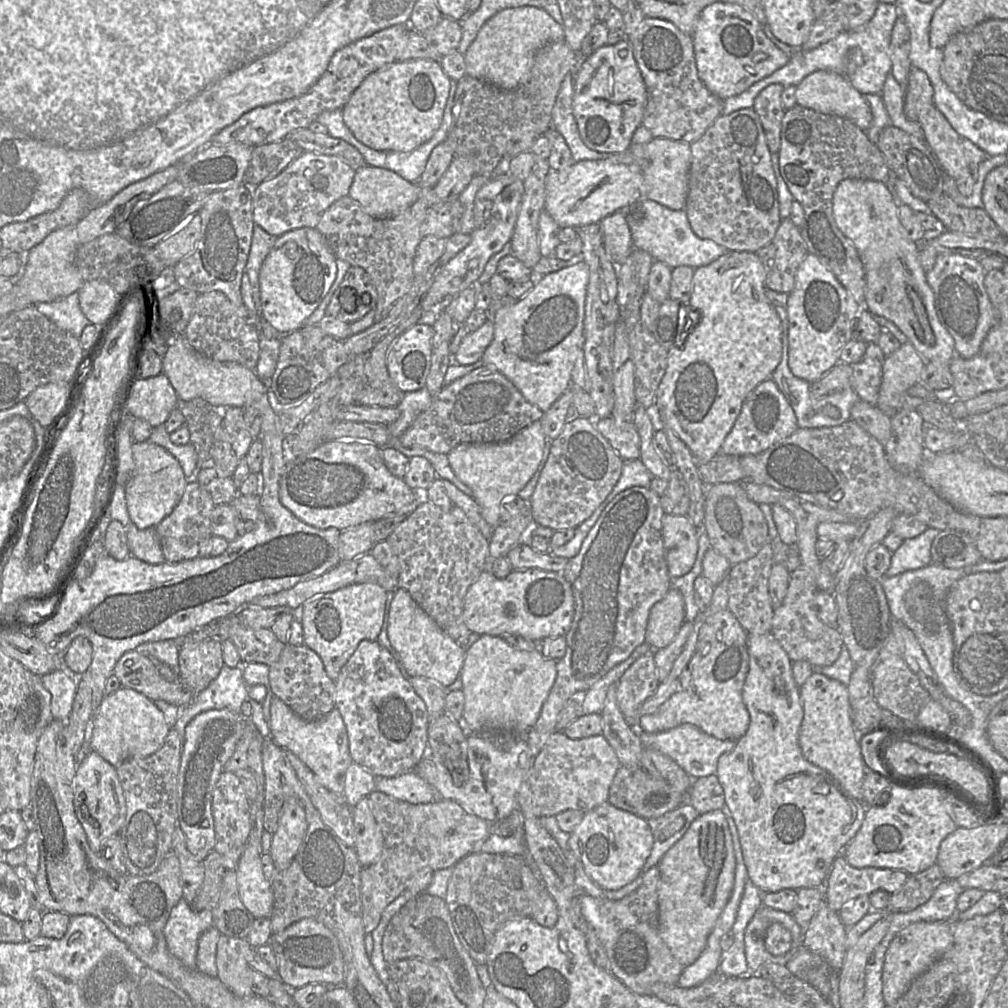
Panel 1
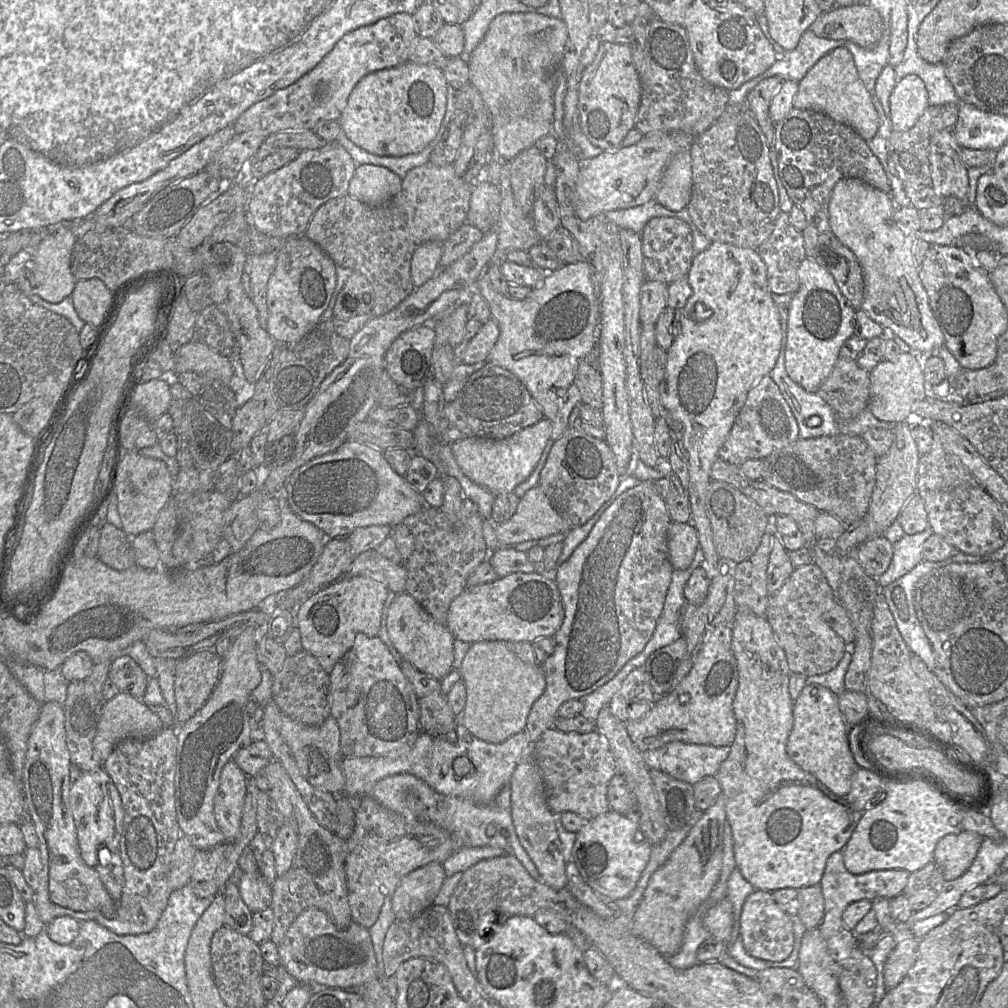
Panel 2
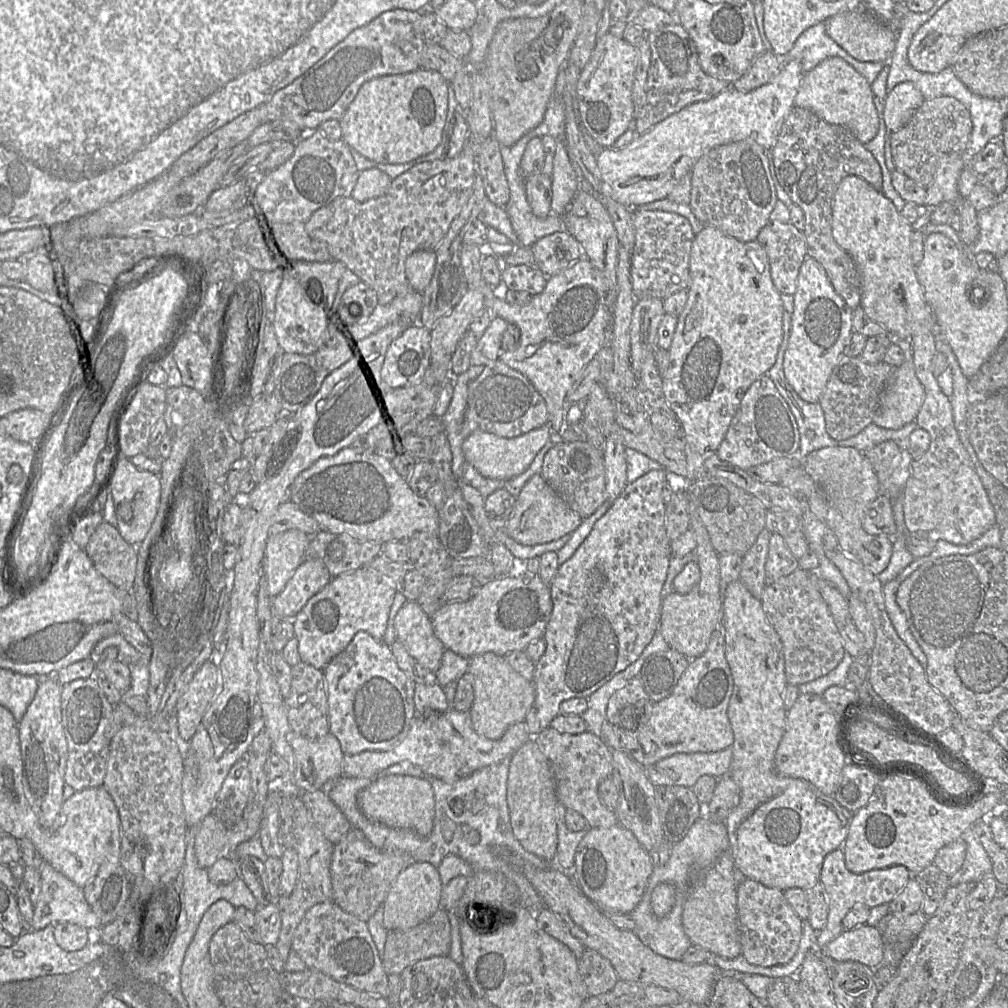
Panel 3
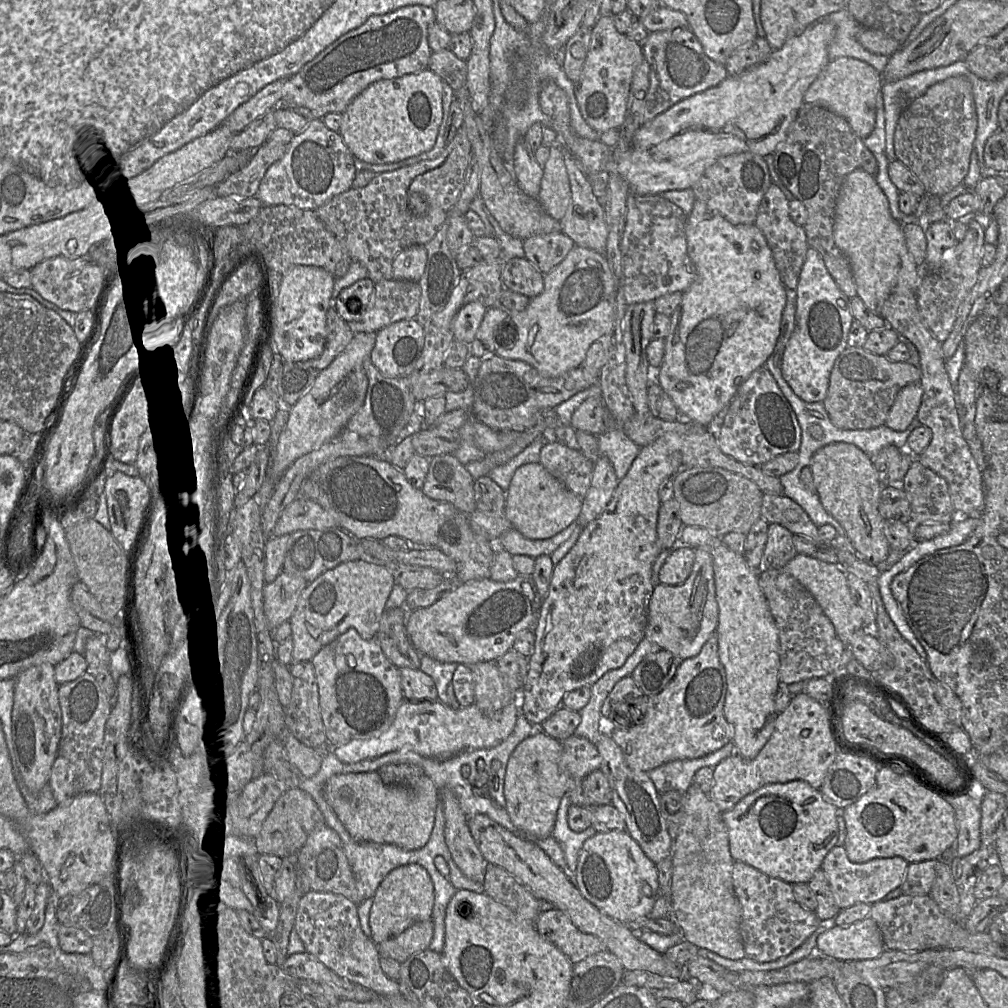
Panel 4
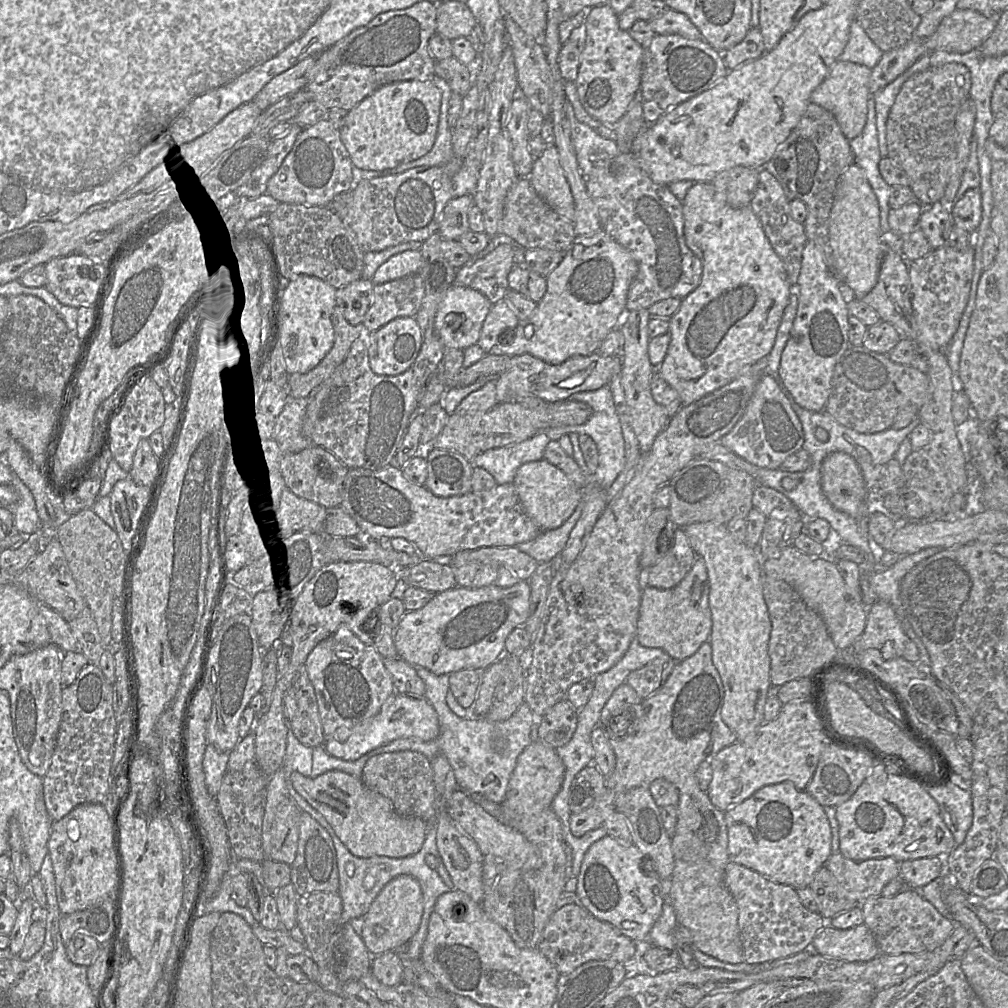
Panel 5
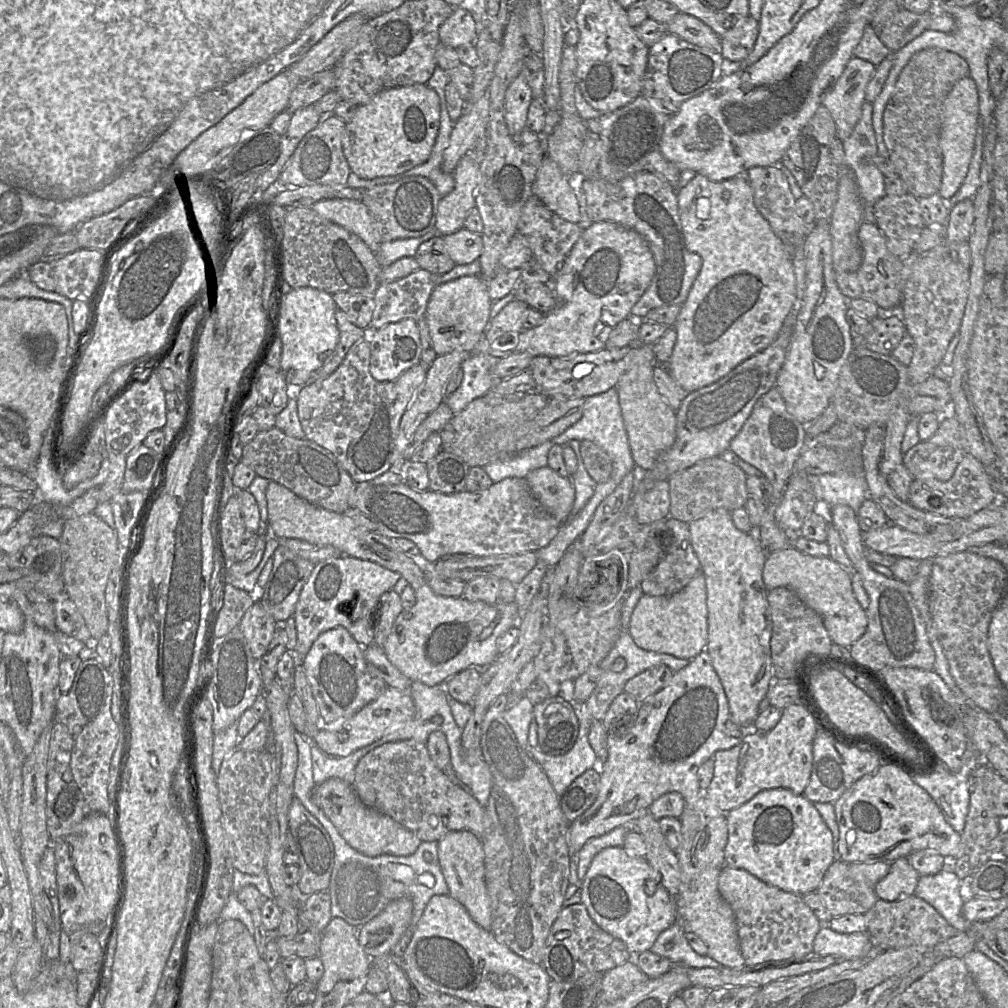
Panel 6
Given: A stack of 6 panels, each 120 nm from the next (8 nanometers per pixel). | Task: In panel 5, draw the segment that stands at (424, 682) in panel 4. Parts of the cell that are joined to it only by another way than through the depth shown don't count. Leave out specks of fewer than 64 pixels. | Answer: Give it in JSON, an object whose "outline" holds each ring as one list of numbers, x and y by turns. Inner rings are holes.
{"outline":[[384,658,384,665,391,675,396,693,414,697,424,697,425,683,417,675,416,669,401,658]]}

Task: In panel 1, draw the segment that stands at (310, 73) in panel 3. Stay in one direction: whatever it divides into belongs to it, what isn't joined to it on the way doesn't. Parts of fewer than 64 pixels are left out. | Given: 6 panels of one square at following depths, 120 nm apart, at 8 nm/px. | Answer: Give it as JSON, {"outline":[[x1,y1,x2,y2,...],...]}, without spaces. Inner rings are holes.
{"outline":[[395,25,339,49,332,56,322,76,305,94,246,112,236,122,216,133,211,139,211,144,240,143,256,147,282,141,290,132,308,128,322,112,342,109,368,75,398,61,398,55,404,48,406,38,407,26]]}

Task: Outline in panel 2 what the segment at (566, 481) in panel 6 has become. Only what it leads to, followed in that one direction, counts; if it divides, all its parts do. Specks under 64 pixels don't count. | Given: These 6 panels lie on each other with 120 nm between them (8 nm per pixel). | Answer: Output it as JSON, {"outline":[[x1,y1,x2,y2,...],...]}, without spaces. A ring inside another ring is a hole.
{"outline":[[539,486,529,489,520,498,516,512,509,520,495,524,501,546,567,533,568,530,567,523]]}

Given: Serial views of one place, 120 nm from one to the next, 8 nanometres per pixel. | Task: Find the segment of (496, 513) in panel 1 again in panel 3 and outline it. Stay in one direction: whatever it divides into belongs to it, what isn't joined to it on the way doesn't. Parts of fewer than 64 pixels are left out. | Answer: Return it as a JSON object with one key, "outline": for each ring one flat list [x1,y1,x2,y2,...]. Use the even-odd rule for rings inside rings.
{"outline":[[549,424,513,438,503,438,484,431,474,431,464,440,462,450,466,462,471,464,481,475,507,481,528,469,538,452,549,440,551,431]]}

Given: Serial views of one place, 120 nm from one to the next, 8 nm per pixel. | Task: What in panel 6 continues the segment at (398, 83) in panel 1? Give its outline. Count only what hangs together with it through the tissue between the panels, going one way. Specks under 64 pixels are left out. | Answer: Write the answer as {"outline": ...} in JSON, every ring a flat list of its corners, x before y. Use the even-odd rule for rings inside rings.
{"outline":[[427,84,398,86,378,92,369,102,359,105,352,119,345,124,341,146,350,171,362,179,374,179,397,175,424,163,435,142,439,118,439,97]]}

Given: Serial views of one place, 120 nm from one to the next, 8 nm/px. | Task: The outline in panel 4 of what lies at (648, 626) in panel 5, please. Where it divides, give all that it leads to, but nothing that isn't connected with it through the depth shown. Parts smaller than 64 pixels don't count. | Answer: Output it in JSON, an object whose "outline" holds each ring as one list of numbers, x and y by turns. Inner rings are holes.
{"outline":[[696,548,694,562,686,581,678,586,654,587,648,606,645,638,681,661,697,656,718,625,713,559,706,548]]}

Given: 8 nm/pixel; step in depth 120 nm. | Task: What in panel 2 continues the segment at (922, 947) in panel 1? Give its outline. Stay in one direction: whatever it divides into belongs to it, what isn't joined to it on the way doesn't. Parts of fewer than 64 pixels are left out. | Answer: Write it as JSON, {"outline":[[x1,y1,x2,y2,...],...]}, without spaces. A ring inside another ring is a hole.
{"outline":[[897,922,890,931,884,932,893,932,896,941,884,968,884,984,889,990,895,988,914,965,920,940,913,935,910,922]]}

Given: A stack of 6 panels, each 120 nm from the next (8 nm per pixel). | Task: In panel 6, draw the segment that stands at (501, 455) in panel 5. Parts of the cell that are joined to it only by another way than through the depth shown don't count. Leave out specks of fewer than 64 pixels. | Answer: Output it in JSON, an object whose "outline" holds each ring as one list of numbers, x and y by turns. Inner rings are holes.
{"outline":[[552,440,545,441,539,446,525,449,510,459,493,462,483,467,493,483,505,478,525,478,535,469,545,467,548,464,548,453,553,445]]}

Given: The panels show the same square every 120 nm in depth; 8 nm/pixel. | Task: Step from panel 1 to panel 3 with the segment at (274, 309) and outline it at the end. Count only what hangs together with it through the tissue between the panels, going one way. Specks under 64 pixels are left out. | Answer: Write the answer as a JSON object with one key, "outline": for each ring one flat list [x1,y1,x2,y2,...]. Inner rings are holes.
{"outline":[[297,261,283,269,272,321,281,352,309,355,318,350,330,321,330,310,340,279,346,269,343,263,337,261]]}

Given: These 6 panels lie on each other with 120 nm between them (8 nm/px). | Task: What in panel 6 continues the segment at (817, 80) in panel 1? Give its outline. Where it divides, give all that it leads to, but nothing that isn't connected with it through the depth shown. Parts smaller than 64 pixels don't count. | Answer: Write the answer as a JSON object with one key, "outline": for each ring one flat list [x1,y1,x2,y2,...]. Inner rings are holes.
{"outline":[[851,57,833,88,824,96,822,105,833,117,837,138,849,138,862,115,865,91,876,67,861,58]]}

